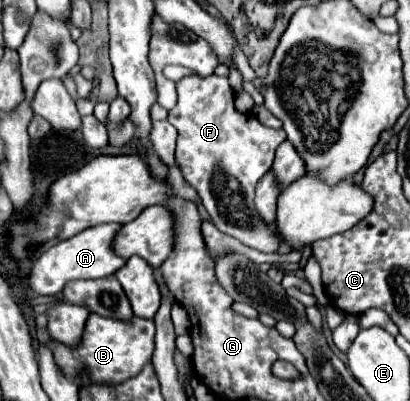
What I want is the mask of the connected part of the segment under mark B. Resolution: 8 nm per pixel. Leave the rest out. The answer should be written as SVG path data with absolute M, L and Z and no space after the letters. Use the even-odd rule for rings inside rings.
M91 313L75 349L59 341L47 341L47 347L55 357L57 369L75 385L81 385L81 375L87 375L95 385L119 385L129 377L135 377L143 369L143 365L151 361L155 349L153 337L155 323L151 319L133 317L133 321L127 323Z

